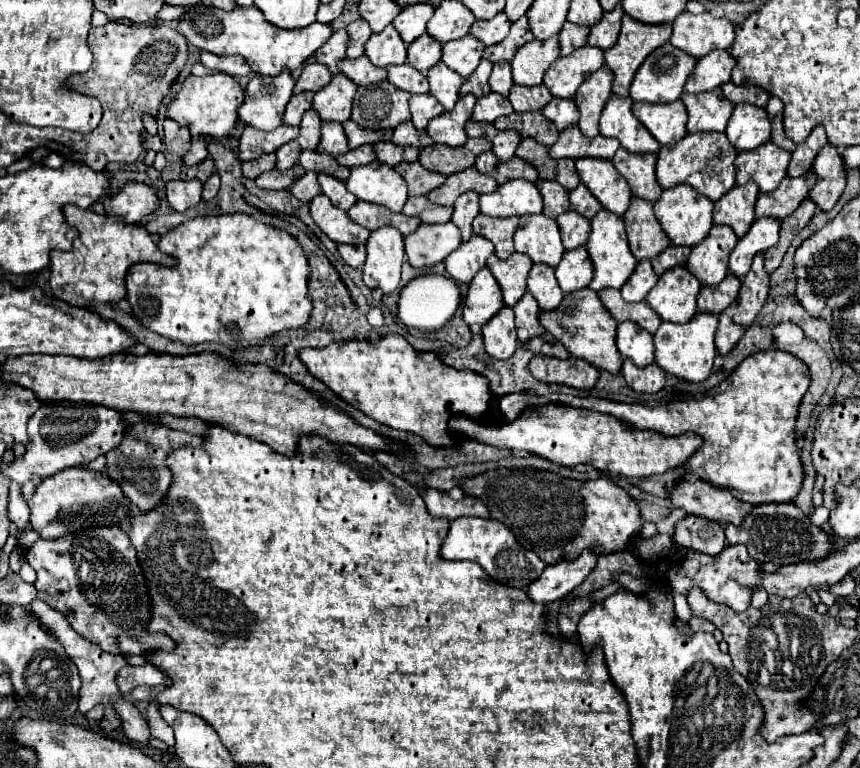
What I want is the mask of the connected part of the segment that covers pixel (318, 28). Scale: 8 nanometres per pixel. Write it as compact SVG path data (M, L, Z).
M196 4L186 8L186 14L178 20L176 30L188 40L188 44L218 54L240 54L256 74L264 76L276 76L284 68L296 70L302 62L306 62L308 56L312 56L332 34L332 28L328 24L314 22L300 30L284 30L268 20L264 20L262 12L256 6L236 6L234 10L218 10L204 4Z

